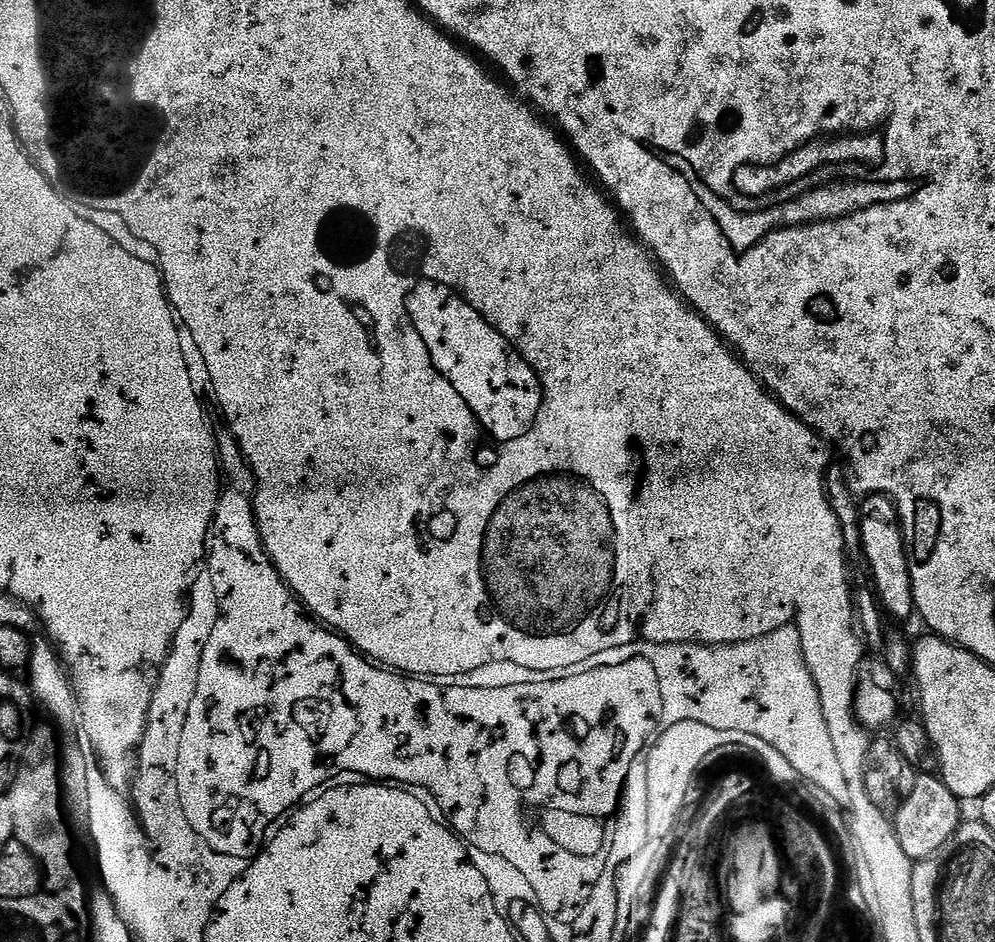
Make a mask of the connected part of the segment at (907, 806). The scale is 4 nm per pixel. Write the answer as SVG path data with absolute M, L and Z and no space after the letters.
M937 775L917 778L908 798L901 801L894 814L895 834L914 862L935 857L954 836L962 820L962 802Z

